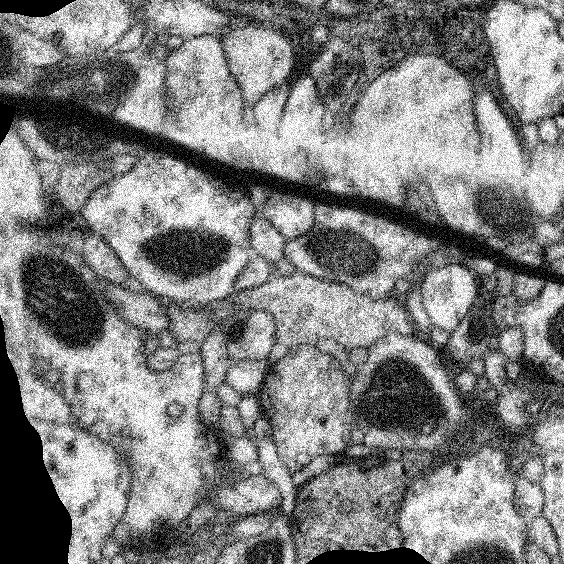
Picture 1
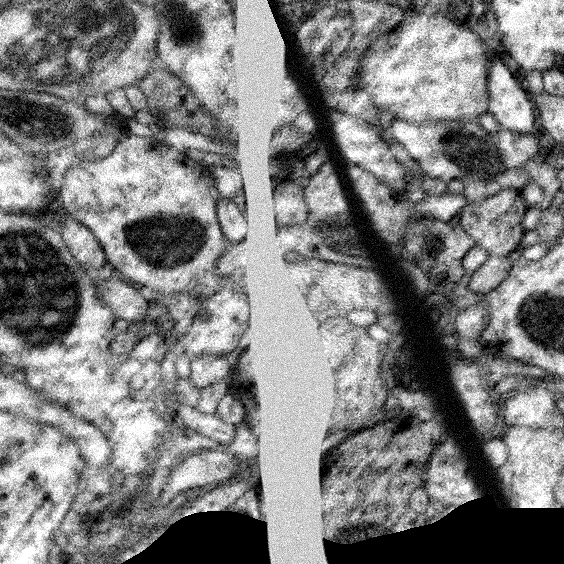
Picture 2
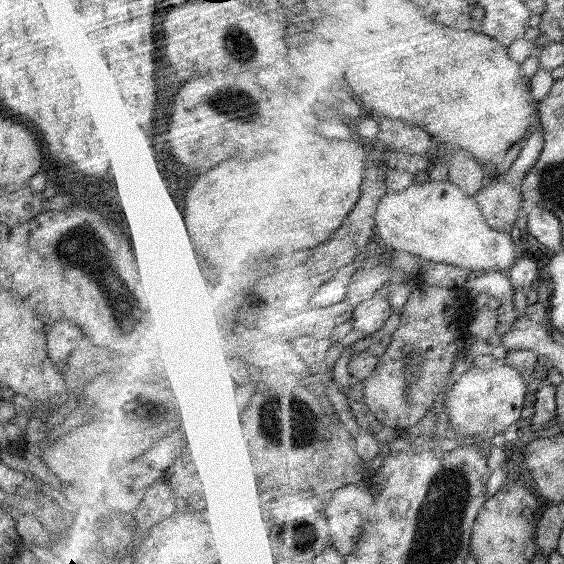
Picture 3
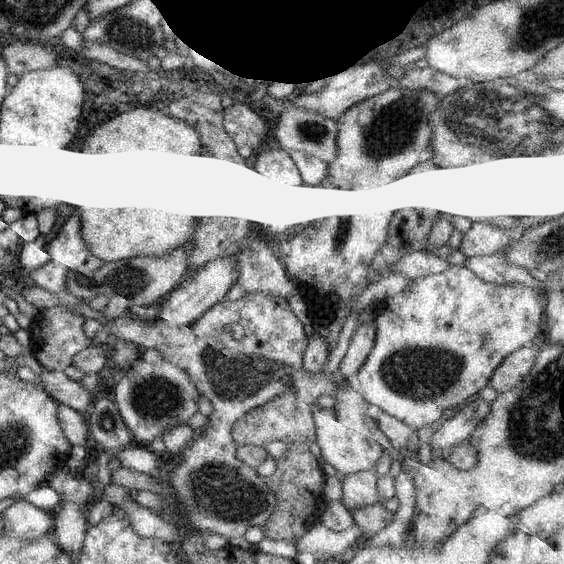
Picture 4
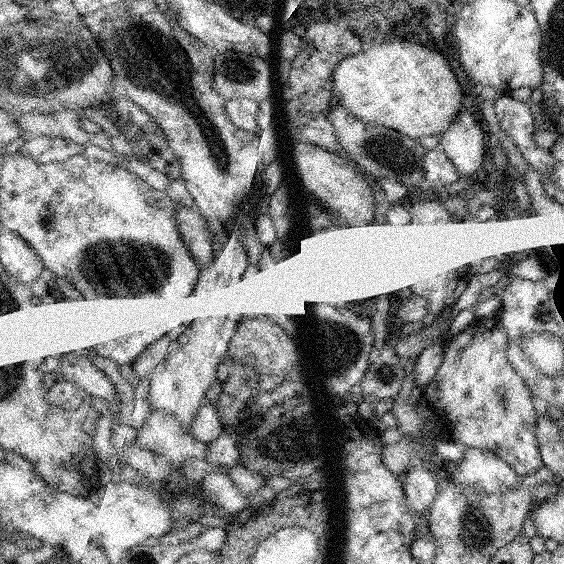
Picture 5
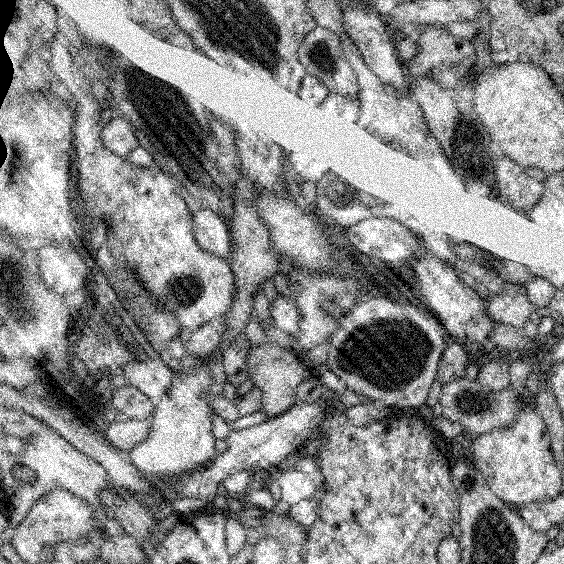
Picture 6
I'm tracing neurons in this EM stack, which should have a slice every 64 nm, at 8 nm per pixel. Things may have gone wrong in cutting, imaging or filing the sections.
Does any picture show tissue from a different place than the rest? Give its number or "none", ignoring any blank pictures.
3

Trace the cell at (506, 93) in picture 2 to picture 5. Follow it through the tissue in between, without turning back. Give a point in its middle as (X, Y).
(463, 144)

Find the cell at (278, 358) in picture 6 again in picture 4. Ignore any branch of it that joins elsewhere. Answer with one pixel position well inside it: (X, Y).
(286, 419)

